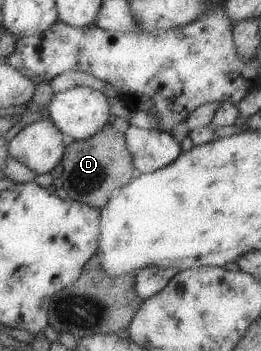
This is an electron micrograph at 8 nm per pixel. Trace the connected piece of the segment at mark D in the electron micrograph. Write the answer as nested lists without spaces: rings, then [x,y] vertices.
[[[109,123],[86,140],[68,140],[60,162],[63,166],[61,180],[64,182],[61,194],[70,200],[101,209],[115,192],[128,184],[131,178],[138,176],[131,163],[124,137],[124,134],[116,132]]]

